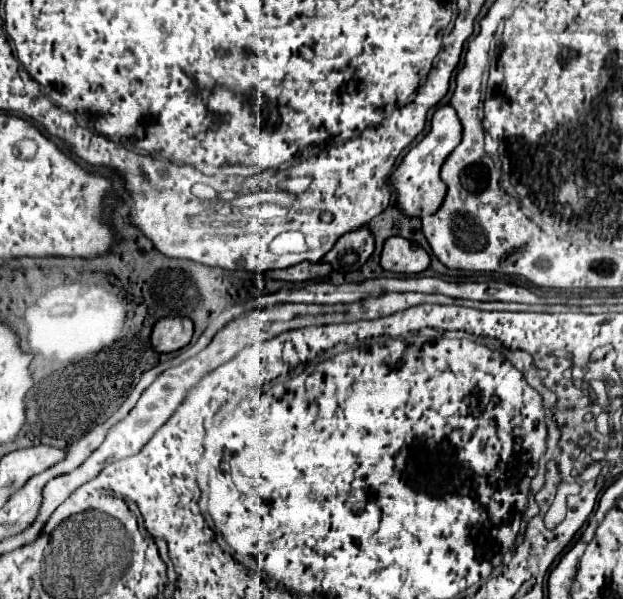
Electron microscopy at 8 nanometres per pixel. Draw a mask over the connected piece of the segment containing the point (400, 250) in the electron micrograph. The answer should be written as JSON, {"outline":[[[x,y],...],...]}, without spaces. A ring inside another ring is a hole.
{"outline":[[[393,236],[385,242],[381,252],[381,268],[395,274],[419,274],[427,270],[429,254],[415,242]]]}

